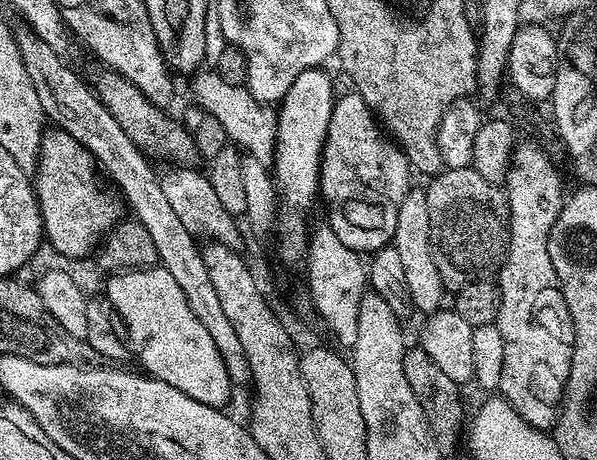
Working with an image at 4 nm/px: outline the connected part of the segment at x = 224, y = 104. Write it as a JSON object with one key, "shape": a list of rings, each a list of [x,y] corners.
{"shape":[[[200,68],[192,74],[189,81],[189,87],[197,87],[197,92],[192,95],[195,103],[199,103],[199,108],[204,114],[215,117],[221,126],[225,129],[228,140],[235,144],[238,148],[244,150],[248,155],[255,157],[257,161],[262,161],[265,166],[270,166],[276,158],[276,144],[277,144],[277,120],[278,114],[276,110],[269,105],[260,105],[255,100],[252,93],[250,93],[248,86],[230,85],[227,81],[223,81],[216,73],[216,70],[208,68]]]}

